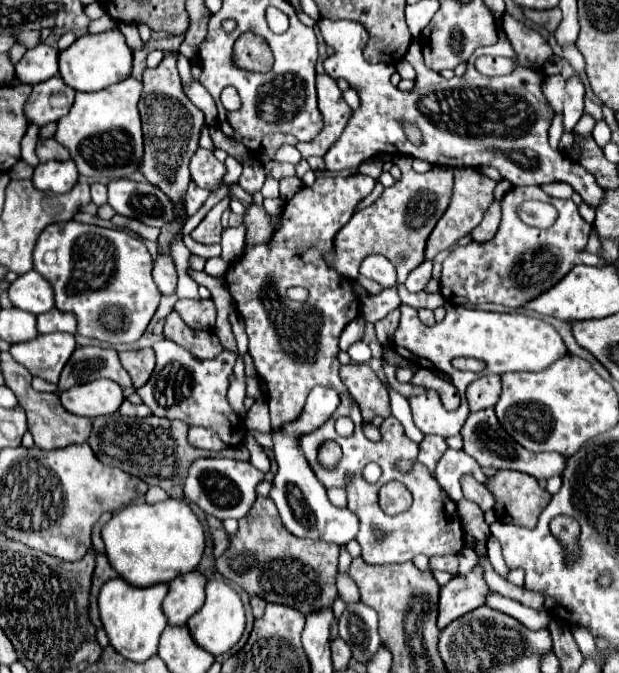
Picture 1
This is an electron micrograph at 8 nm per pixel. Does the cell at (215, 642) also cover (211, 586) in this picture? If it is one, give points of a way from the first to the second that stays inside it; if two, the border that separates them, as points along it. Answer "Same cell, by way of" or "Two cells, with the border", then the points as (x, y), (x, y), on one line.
Same cell, by way of (222, 612)

